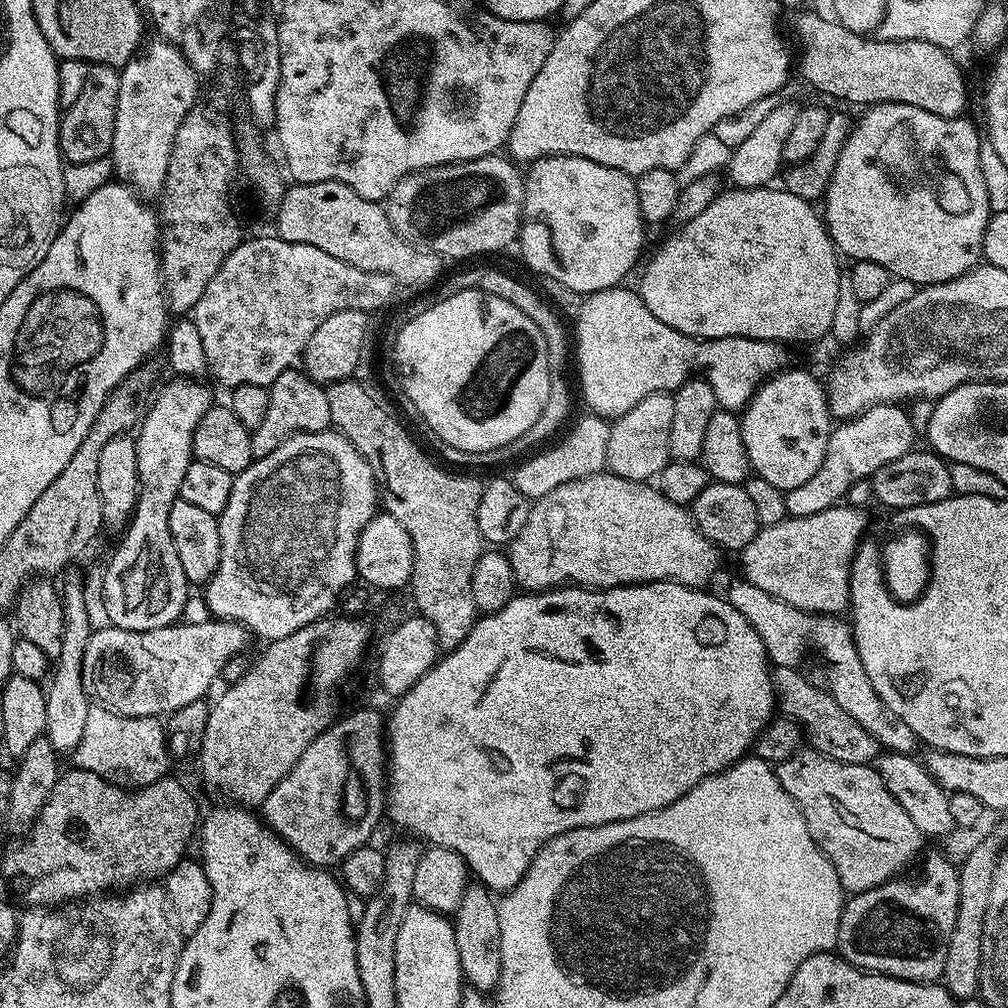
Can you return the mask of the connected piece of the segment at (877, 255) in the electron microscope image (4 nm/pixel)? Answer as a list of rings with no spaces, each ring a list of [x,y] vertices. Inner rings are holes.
[[[874,104],[859,121],[853,123],[852,131],[848,133],[842,146],[842,154],[838,154],[838,162],[834,166],[834,174],[828,183],[828,189],[822,197],[822,219],[828,228],[828,233],[841,257],[849,256],[849,261],[869,260],[878,262],[878,266],[886,266],[889,277],[897,280],[908,280],[911,284],[923,286],[926,284],[941,284],[947,280],[958,278],[981,263],[984,251],[982,238],[986,234],[986,222],[992,215],[990,202],[986,194],[986,182],[982,182],[982,166],[980,165],[980,146],[982,132],[968,121],[967,115],[954,118],[938,118],[938,114],[930,114],[930,110],[922,110],[909,104]]]

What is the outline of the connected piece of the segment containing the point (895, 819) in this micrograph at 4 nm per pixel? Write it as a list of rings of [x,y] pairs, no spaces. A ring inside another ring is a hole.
[[[801,750],[786,758],[786,762],[775,765],[774,771],[778,782],[782,782],[782,790],[786,790],[786,794],[794,798],[798,810],[802,810],[802,818],[806,818],[810,838],[814,838],[822,854],[826,854],[826,858],[834,866],[845,893],[874,890],[887,880],[897,879],[903,873],[900,871],[916,855],[921,855],[920,847],[926,844],[926,837],[918,830],[918,826],[914,826],[910,814],[906,814],[902,806],[898,806],[898,798],[894,798],[894,794],[886,790],[879,772],[872,764],[838,762],[815,750]]]

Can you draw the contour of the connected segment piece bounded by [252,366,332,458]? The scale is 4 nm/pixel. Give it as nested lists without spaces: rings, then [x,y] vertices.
[[[299,367],[287,368],[274,382],[269,384],[270,406],[266,410],[266,419],[262,426],[252,432],[252,455],[259,458],[270,454],[270,450],[278,450],[286,438],[299,432],[326,432],[329,431],[332,419],[330,418],[330,402],[326,402],[327,387],[317,380],[312,380]]]

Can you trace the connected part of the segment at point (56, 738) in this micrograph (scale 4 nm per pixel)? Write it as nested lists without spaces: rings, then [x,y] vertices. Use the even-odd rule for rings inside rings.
[[[71,572],[63,577],[65,580],[62,583],[66,618],[66,630],[62,633],[62,654],[55,660],[46,684],[46,738],[58,754],[72,754],[76,751],[82,741],[90,707],[90,697],[82,686],[82,654],[86,652],[86,642],[92,637],[94,623],[88,617],[88,596],[84,593],[84,580],[78,573]]]

